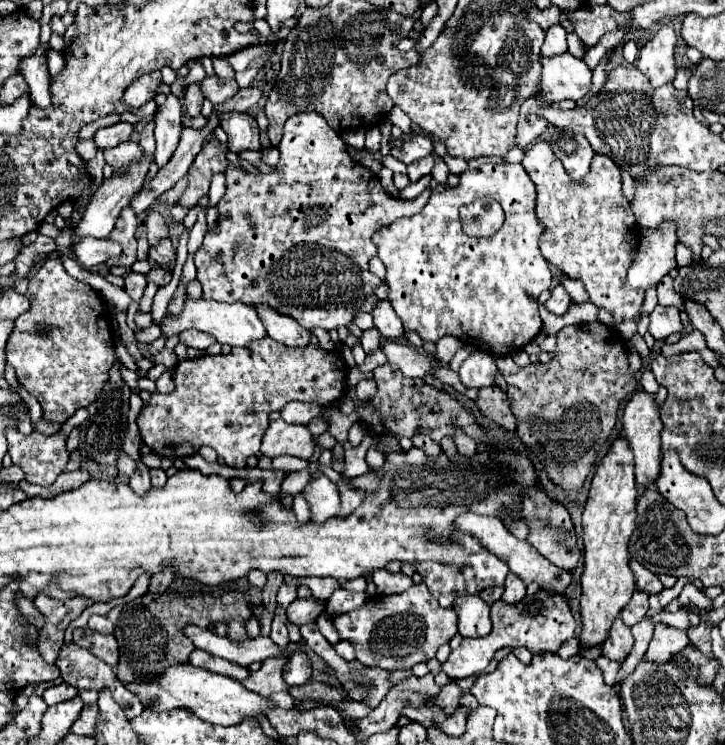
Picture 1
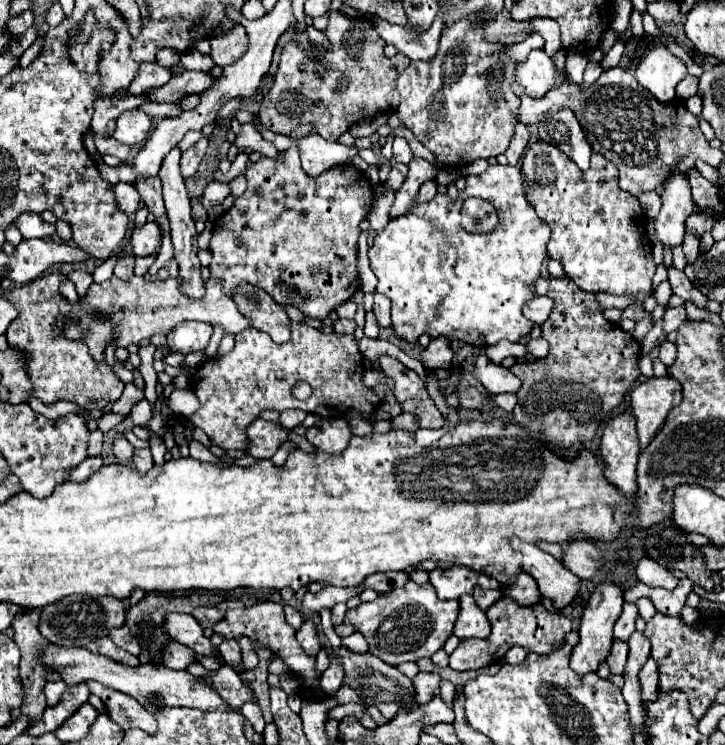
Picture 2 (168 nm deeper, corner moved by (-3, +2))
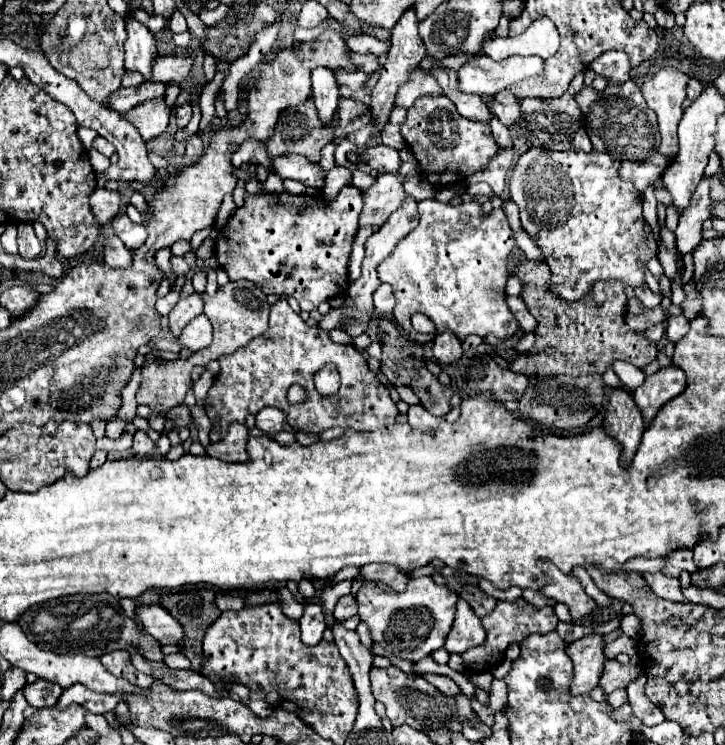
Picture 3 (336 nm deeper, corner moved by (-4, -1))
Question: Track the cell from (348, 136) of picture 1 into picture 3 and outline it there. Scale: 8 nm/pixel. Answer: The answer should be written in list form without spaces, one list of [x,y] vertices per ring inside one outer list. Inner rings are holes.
[[[334,143],[327,144],[320,152],[319,165],[324,171],[331,170],[336,164],[334,159],[334,153],[337,145]]]

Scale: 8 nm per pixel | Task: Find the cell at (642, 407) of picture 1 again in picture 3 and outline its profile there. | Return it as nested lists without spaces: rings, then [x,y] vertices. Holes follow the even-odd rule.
[[[670,364],[660,368],[656,374],[646,376],[646,380],[634,390],[634,400],[642,410],[644,420],[650,422],[656,416],[658,408],[662,408],[662,404],[666,404],[674,396],[682,394],[684,388],[686,388],[684,372],[678,366]]]

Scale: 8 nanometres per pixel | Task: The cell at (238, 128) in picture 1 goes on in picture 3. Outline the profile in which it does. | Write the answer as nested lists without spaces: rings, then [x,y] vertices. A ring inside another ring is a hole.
[[[294,154],[294,156],[280,156],[272,164],[274,164],[274,172],[278,176],[282,176],[282,178],[298,180],[306,188],[316,188],[316,190],[324,188],[326,172],[318,164],[312,164],[310,160],[306,160],[304,156],[298,156],[298,154]]]

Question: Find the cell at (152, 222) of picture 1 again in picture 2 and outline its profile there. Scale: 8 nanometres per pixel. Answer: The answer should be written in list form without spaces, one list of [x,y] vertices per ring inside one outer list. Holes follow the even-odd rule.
[[[141,177],[141,181],[135,181],[135,183],[137,183],[137,189],[139,189],[149,213],[155,219],[163,217],[165,205],[163,205],[163,197],[161,197],[161,181],[157,177]]]

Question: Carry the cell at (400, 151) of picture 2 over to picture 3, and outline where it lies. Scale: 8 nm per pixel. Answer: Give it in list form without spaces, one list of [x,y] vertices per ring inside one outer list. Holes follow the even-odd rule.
[[[384,144],[368,146],[360,152],[360,160],[366,162],[376,172],[396,172],[400,168],[400,154]]]

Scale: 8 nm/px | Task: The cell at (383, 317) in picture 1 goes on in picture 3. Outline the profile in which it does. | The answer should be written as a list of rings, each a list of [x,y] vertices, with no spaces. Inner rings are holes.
[[[380,284],[374,292],[374,308],[378,314],[384,316],[392,316],[392,308],[394,308],[394,294],[392,288],[388,284]]]

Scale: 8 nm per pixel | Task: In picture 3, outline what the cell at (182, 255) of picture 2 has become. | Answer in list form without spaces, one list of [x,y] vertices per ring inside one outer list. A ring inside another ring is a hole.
[[[192,294],[188,298],[180,298],[176,308],[170,312],[170,334],[174,338],[178,338],[184,330],[184,326],[196,318],[198,314],[202,314],[202,298],[198,294]]]

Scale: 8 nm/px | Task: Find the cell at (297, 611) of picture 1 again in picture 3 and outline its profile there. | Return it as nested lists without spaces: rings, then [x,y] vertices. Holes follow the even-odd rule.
[[[368,564],[360,568],[360,576],[364,578],[364,582],[382,582],[394,590],[404,590],[410,582],[408,574],[394,568],[392,564]]]

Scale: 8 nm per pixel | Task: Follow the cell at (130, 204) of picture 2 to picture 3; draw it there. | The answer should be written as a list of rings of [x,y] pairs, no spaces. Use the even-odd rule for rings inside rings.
[[[96,188],[90,194],[90,212],[98,220],[98,224],[108,224],[114,216],[120,214],[122,198],[120,192],[108,192],[106,188]]]

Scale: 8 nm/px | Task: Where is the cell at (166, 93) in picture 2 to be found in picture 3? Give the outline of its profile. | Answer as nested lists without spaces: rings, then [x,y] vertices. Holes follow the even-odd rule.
[[[146,82],[146,84],[140,84],[140,86],[130,86],[130,88],[118,88],[116,92],[112,92],[108,96],[108,106],[120,114],[126,114],[130,108],[146,102],[146,100],[152,100],[152,98],[158,98],[158,96],[164,96],[164,84],[158,84],[158,82]]]

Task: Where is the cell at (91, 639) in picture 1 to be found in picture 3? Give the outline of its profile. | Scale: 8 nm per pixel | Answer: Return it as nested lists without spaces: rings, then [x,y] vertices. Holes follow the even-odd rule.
[[[112,652],[112,654],[102,656],[100,660],[110,674],[114,674],[118,678],[126,678],[130,684],[134,684],[138,688],[150,688],[154,682],[154,678],[150,678],[134,668],[128,652]]]

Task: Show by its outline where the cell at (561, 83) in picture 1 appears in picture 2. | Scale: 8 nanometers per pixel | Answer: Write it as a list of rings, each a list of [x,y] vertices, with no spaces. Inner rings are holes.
[[[543,49],[529,53],[527,63],[517,69],[517,81],[513,83],[513,91],[517,95],[529,97],[545,97],[557,83],[571,83],[565,71],[559,71],[553,59],[547,57]]]

